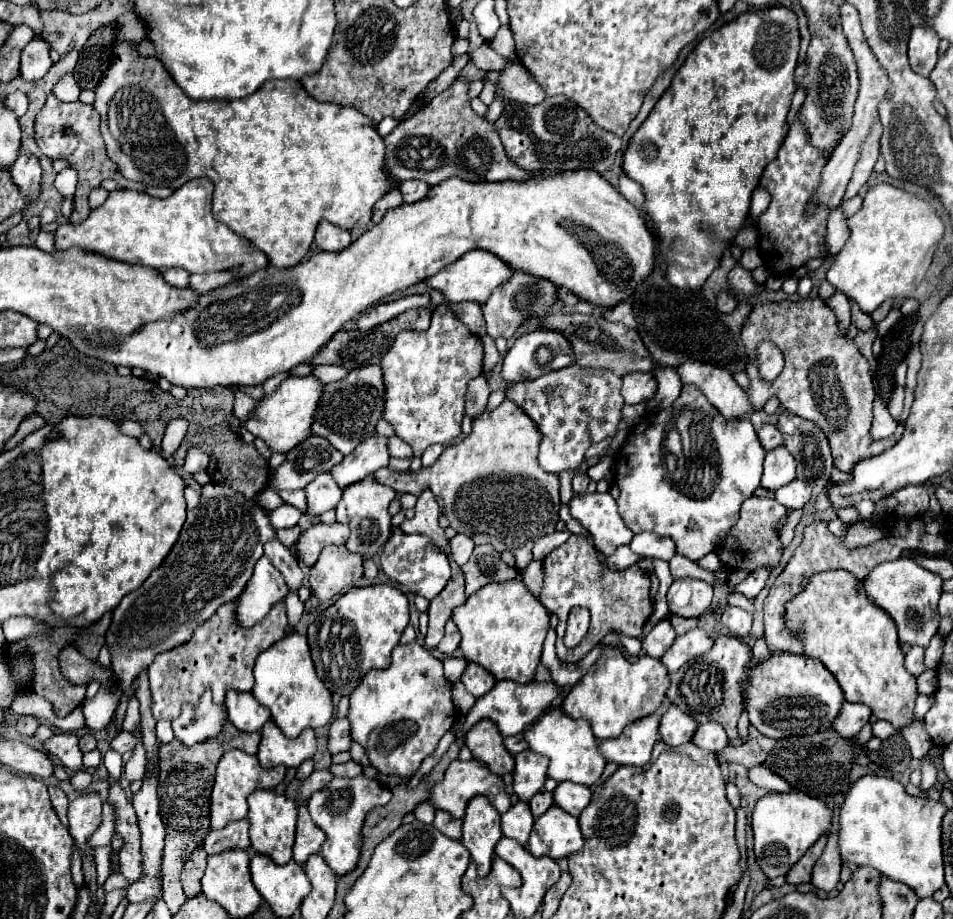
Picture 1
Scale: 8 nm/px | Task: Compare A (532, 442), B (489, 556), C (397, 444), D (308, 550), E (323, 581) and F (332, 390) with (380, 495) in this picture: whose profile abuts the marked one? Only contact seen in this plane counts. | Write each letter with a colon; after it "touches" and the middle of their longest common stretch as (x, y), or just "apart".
A: touches (385, 485)
B: apart
C: apart
D: touches (349, 529)
E: touches (353, 551)
F: apart

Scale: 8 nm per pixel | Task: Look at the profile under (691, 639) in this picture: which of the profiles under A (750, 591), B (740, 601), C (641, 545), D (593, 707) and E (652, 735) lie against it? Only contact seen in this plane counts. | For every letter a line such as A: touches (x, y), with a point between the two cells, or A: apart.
A: apart
B: apart
C: apart
D: touches (665, 665)
E: apart

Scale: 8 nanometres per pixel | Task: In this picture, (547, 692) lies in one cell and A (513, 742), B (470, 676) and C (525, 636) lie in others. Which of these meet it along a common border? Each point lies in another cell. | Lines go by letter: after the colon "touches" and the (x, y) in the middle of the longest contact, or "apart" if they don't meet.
A: touches (514, 734)
B: touches (487, 691)
C: touches (515, 681)

